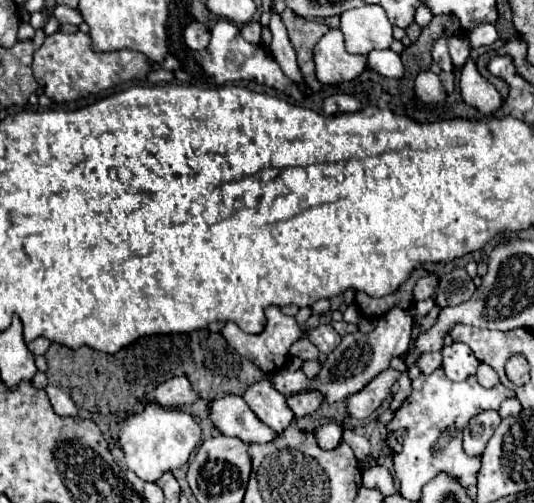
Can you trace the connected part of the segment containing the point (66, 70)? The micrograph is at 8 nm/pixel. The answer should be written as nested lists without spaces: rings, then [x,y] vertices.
[[[53,33],[45,37],[43,45],[35,51],[33,75],[45,95],[57,103],[69,103],[87,95],[97,95],[105,89],[121,85],[131,79],[145,79],[151,73],[151,61],[147,55],[135,49],[119,49],[107,53],[95,53],[91,49],[91,37],[87,33]]]

